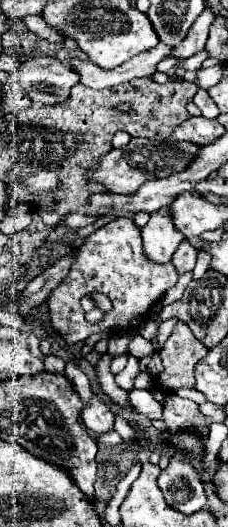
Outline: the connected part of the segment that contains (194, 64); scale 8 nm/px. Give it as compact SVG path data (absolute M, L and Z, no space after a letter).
M202 50L202 52L198 52L196 56L192 56L192 58L188 58L188 60L180 60L178 62L178 66L182 66L182 68L186 68L186 70L198 70L200 68L200 64L206 60L206 52Z

